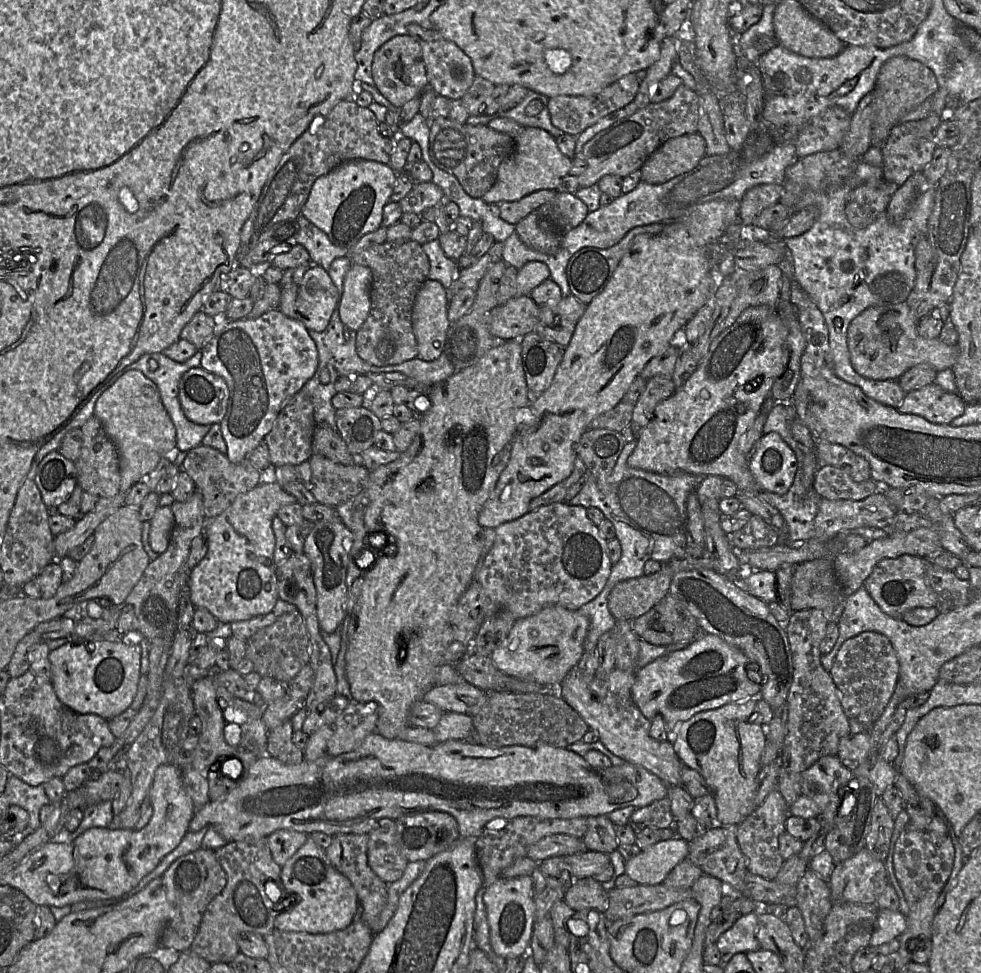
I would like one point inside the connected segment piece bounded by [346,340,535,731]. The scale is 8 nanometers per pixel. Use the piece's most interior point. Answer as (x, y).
(421, 511)

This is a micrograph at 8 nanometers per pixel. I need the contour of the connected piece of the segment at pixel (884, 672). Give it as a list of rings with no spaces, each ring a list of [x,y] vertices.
[[[865,631],[847,639],[839,649],[829,673],[837,687],[845,714],[858,720],[867,731],[870,731],[883,714],[899,679],[899,661],[890,640],[875,631]]]

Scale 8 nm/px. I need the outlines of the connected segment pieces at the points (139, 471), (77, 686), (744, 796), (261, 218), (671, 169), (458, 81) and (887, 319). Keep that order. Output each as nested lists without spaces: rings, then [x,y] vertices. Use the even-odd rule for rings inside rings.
[[[129,370],[116,378],[98,398],[93,414],[117,449],[120,492],[128,492],[162,458],[177,450],[176,428],[161,401],[158,387],[139,370]]]
[[[139,639],[119,642],[69,641],[49,654],[51,683],[58,699],[79,714],[94,714],[110,720],[132,703],[140,679]]]
[[[751,697],[719,708],[700,711],[683,722],[670,738],[681,761],[699,772],[713,789],[720,825],[739,825],[758,807],[755,804],[755,792],[757,778],[761,771],[760,759],[767,742],[766,726],[750,722],[758,698],[761,697]]]
[[[354,99],[338,102],[328,115],[320,120],[313,119],[310,127],[296,139],[287,152],[282,156],[277,167],[271,172],[250,216],[245,221],[240,234],[240,253],[248,253],[253,249],[260,237],[273,225],[296,220],[308,199],[314,181],[340,164],[353,160],[369,160],[382,164],[390,164],[390,157],[394,150],[395,140],[383,137],[378,130],[378,121],[368,107],[359,106]]]
[[[685,134],[665,142],[642,165],[641,180],[662,184],[698,165],[706,155],[706,141],[699,134]]]
[[[410,24],[407,26],[407,31],[408,35],[421,46],[428,88],[451,101],[461,99],[476,77],[471,59],[455,43],[446,40],[435,29],[425,29],[418,24]]]
[[[906,302],[869,307],[849,325],[847,333],[850,360],[855,371],[872,380],[899,380],[911,367],[927,363],[937,372],[951,369],[958,357],[958,346],[950,346],[939,338],[924,339],[917,333],[918,320]]]

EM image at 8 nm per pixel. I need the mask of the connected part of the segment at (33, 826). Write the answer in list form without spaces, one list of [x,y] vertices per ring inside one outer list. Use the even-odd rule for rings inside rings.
[[[10,775],[3,793],[10,805],[20,806],[28,812],[27,831],[35,831],[41,826],[39,820],[40,809],[42,806],[50,804],[43,784],[31,786],[16,776]]]

